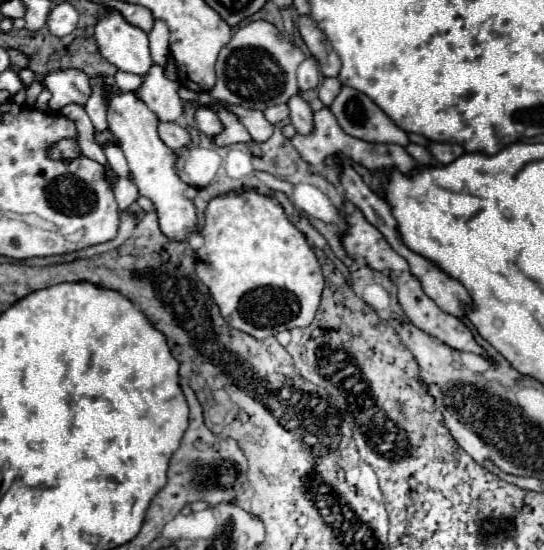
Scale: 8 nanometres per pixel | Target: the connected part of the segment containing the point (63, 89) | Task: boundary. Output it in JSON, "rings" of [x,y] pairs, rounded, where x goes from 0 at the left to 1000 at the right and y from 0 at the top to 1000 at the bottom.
{"rings":[[[142,127],[94,131],[83,142],[83,160],[94,164],[94,171],[97,171],[97,178],[90,182],[94,204],[108,204],[123,189],[156,193],[156,185],[164,182],[164,175],[171,167],[164,142]]]}

